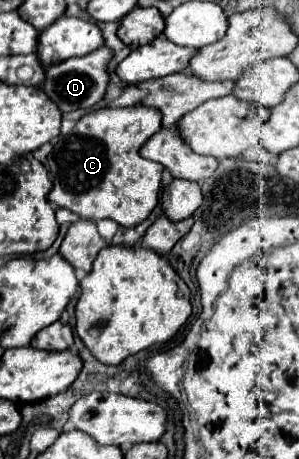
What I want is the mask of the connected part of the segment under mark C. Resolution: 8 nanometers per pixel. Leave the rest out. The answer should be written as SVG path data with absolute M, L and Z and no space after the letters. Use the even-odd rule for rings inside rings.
M141 104L131 108L101 108L83 116L69 134L61 134L53 144L53 152L47 156L45 166L49 170L53 190L49 192L49 202L57 208L71 210L83 220L105 220L111 218L125 228L141 224L157 204L159 182L163 166L139 156L139 148L161 130L161 114L155 108L145 108Z

